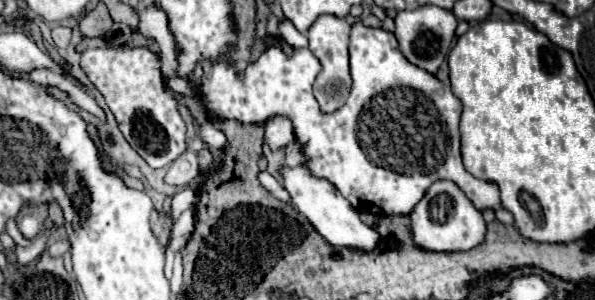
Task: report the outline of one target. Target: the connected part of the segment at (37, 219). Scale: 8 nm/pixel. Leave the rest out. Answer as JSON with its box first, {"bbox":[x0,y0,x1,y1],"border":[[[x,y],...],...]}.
{"bbox":[17,204,47,238],"border":[[[25,204],[23,210],[17,214],[17,226],[23,236],[33,238],[47,218],[47,204]]]}

